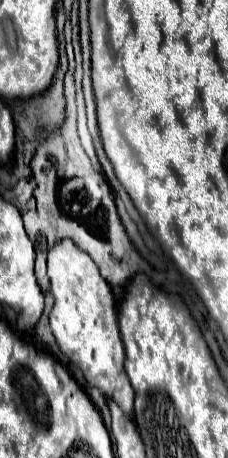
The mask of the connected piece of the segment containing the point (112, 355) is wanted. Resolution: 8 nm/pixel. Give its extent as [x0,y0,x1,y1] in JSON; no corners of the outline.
[47,240,133,416]

